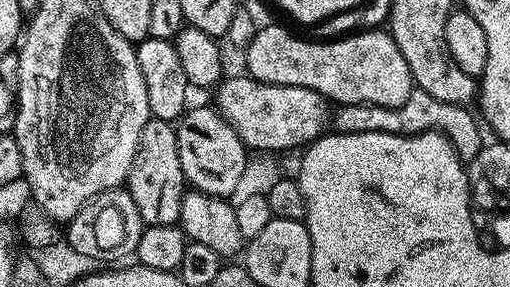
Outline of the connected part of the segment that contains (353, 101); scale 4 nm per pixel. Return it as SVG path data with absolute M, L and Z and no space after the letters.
M266 25L257 30L250 45L245 46L246 69L249 76L269 85L288 87L308 87L316 91L327 102L338 105L379 105L398 109L414 92L416 86L410 73L409 64L401 54L400 47L386 31L354 31L349 35L333 39L313 39L305 41L294 33L289 33L282 25Z

